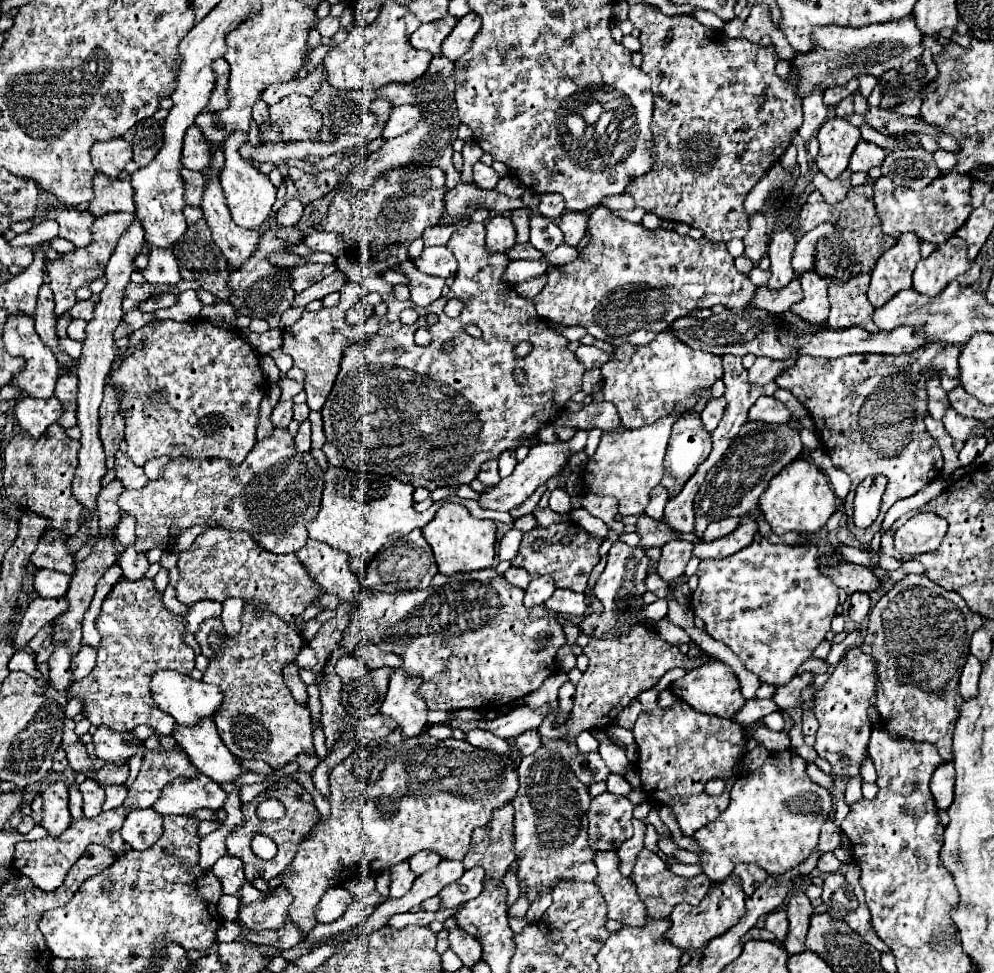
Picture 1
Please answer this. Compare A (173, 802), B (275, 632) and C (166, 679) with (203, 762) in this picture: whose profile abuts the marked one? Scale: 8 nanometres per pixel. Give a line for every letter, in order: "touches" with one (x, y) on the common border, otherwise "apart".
A: touches (210, 778)
B: touches (223, 741)
C: touches (196, 724)

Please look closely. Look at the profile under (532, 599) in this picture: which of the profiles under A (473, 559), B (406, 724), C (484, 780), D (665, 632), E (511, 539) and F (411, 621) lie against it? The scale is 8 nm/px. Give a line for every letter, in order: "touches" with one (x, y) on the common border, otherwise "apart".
A: apart
B: apart
C: apart
D: apart
E: apart
F: touches (529, 606)

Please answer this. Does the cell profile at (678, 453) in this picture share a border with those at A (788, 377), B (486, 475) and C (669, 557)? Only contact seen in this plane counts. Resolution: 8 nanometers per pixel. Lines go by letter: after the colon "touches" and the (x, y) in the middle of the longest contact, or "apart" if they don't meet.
A: apart
B: apart
C: apart

